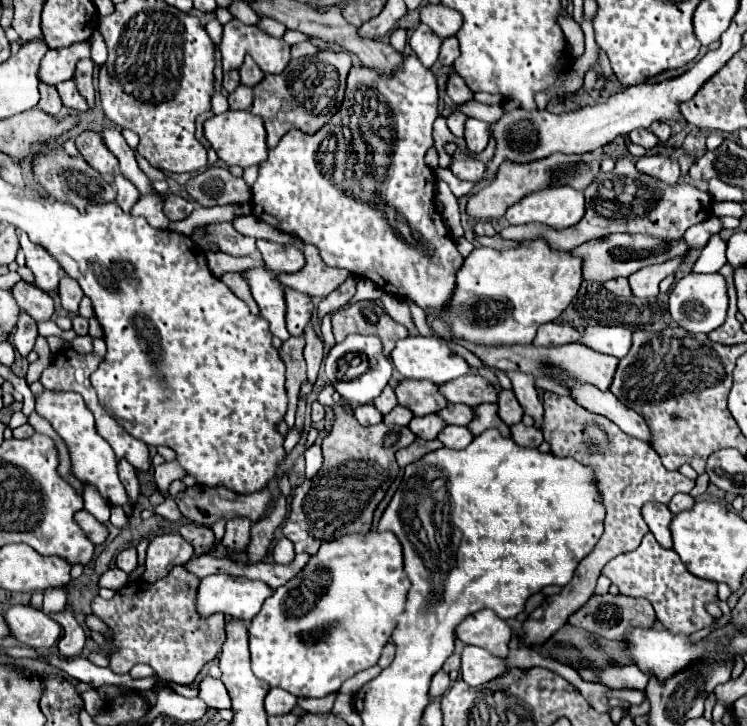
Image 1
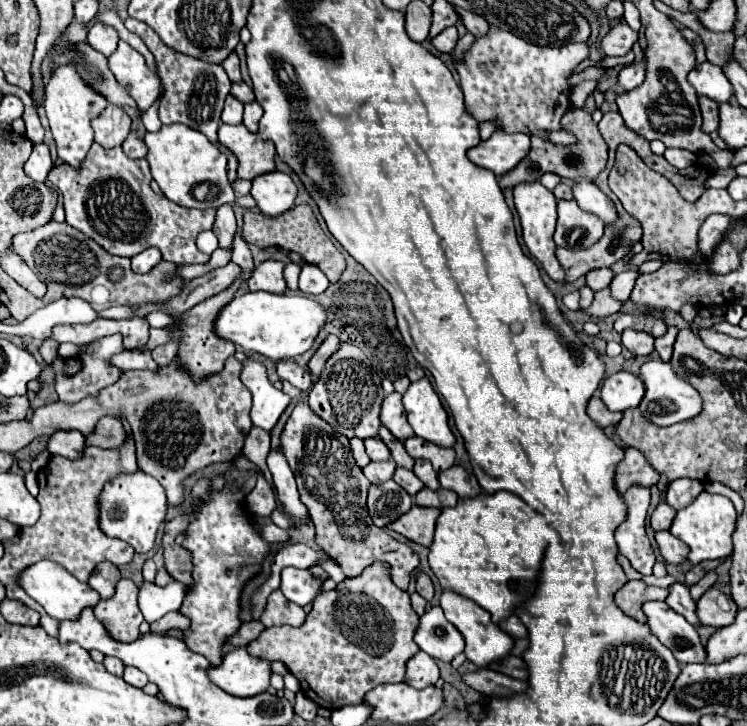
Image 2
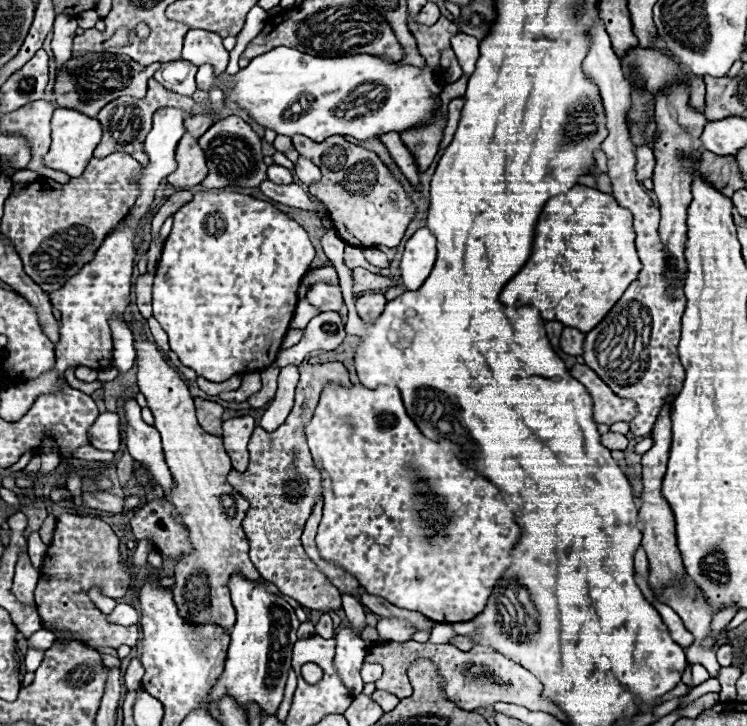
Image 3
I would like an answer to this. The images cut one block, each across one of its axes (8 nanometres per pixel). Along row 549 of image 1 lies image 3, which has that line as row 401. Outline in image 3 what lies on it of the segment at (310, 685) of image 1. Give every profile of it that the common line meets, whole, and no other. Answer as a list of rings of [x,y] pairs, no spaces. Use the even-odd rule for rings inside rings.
[[[336,384],[326,386],[320,396],[318,408],[314,410],[310,424],[306,426],[306,442],[310,446],[316,468],[326,474],[326,478],[324,478],[326,480],[326,484],[324,484],[324,516],[322,516],[322,522],[320,522],[318,534],[316,534],[318,552],[326,562],[332,562],[332,564],[344,568],[348,574],[354,574],[356,580],[360,582],[360,586],[368,594],[380,596],[398,608],[420,612],[434,622],[442,622],[442,624],[464,622],[464,620],[472,620],[474,616],[478,616],[484,610],[488,596],[492,594],[492,588],[496,586],[502,572],[510,566],[510,550],[518,542],[520,528],[514,522],[512,510],[500,500],[498,490],[486,478],[476,476],[474,470],[464,468],[440,444],[422,436],[418,426],[406,414],[406,408],[402,404],[402,398],[400,398],[400,392],[396,386],[380,386],[376,390],[364,388],[362,384],[350,386],[350,388],[342,388]]]

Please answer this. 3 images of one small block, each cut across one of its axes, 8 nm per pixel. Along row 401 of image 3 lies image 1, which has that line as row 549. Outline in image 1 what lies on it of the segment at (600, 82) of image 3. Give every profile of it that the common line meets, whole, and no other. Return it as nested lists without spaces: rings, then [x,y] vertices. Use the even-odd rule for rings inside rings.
[[[648,532],[640,546],[634,548],[634,552],[622,552],[614,560],[610,560],[602,574],[610,578],[612,584],[618,586],[620,594],[632,596],[632,598],[646,598],[654,606],[656,618],[664,628],[670,628],[670,632],[682,632],[682,634],[692,634],[702,628],[708,628],[714,618],[706,612],[706,604],[714,602],[720,606],[724,616],[730,614],[730,608],[726,602],[718,600],[718,584],[712,580],[702,580],[696,578],[686,570],[682,564],[680,556],[674,550],[662,548],[656,538]]]

